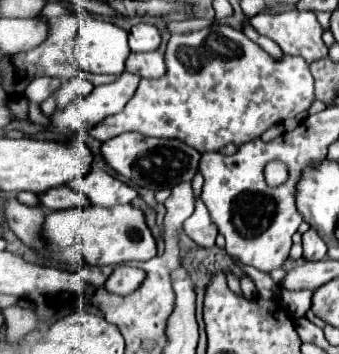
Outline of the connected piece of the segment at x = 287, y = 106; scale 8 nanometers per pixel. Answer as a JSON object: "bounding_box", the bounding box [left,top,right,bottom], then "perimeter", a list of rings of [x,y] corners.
{"bounding_box":[90,24,314,154],"perimeter":[[[226,24],[208,26],[190,34],[174,34],[168,40],[166,52],[166,74],[158,80],[140,80],[136,94],[124,106],[122,112],[108,116],[98,126],[90,130],[90,136],[104,142],[122,132],[140,132],[144,136],[158,138],[176,138],[194,146],[200,154],[216,152],[226,144],[244,144],[254,138],[260,138],[264,130],[272,124],[294,118],[296,114],[310,108],[314,102],[314,78],[308,70],[308,64],[302,58],[282,56],[274,60],[258,44],[254,44],[242,30],[236,30]]]}

